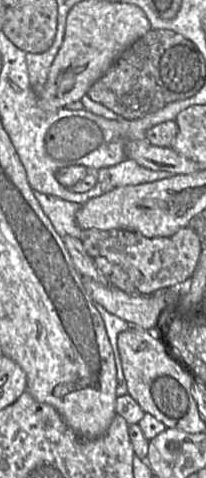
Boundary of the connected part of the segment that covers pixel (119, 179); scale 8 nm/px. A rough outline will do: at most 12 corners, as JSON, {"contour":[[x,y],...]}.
{"contour":[[131,159],[96,171],[86,192],[99,197],[117,187],[151,183],[173,176]]}

